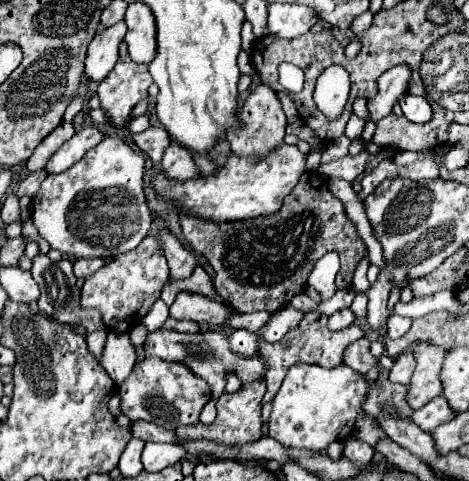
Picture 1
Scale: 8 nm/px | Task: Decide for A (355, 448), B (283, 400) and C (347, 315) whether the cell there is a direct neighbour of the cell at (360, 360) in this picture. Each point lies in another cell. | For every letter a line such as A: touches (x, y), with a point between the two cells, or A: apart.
A: apart
B: touches (358, 370)
C: apart

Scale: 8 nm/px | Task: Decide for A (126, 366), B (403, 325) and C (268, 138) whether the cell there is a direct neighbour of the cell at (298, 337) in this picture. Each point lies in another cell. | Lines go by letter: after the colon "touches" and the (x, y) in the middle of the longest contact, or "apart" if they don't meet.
A: apart
B: apart
C: apart

